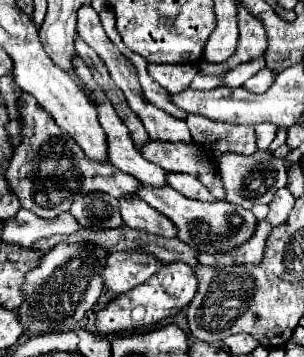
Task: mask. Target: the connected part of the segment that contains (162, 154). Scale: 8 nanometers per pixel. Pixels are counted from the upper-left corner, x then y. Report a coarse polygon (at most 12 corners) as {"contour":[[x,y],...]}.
{"contour":[[148,142],[144,158],[198,178],[216,200],[224,188],[200,146]]}

